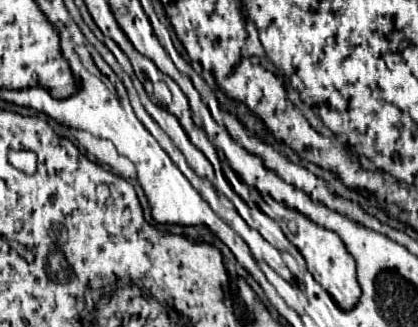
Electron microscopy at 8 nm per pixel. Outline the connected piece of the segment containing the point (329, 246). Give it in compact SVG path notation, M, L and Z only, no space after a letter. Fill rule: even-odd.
M263 202L261 210L271 216L275 222L281 224L283 234L289 238L291 244L297 246L297 250L301 252L301 256L307 262L307 270L313 274L313 278L333 296L333 300L337 302L337 306L341 310L353 310L361 298L361 286L357 282L357 274L355 274L355 260L353 256L345 250L343 242L339 240L339 236L331 230L325 230L317 224L313 224L309 218L305 218L299 212L293 212L289 208L285 208L279 202Z

